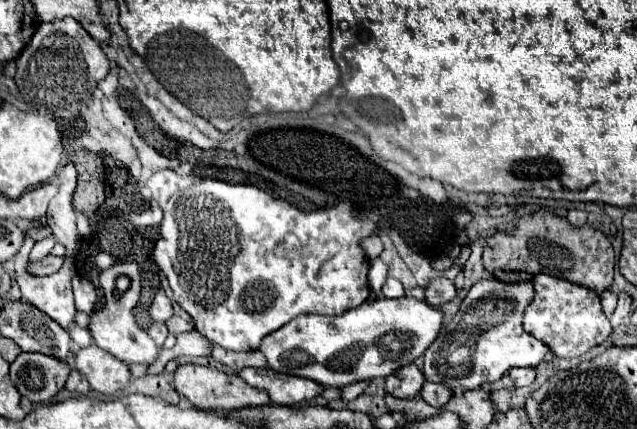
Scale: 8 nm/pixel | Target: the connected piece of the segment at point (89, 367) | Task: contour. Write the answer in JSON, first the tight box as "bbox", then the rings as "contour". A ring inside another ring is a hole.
{"bbox":[76,346,130,394],"contour":[[[88,346],[76,354],[76,368],[88,378],[92,390],[100,394],[114,394],[130,380],[128,364],[98,346]]]}

